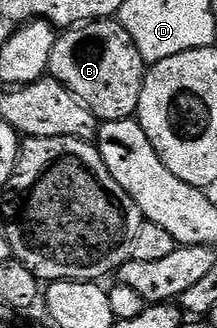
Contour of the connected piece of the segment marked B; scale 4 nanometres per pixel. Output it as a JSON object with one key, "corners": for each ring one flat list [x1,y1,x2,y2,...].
{"corners":[[114,18,67,28,59,35,56,46,52,46,49,75,84,102,99,122,128,120,137,113,147,71,148,65,140,50,136,50,132,34]]}

